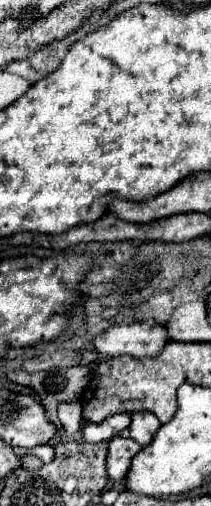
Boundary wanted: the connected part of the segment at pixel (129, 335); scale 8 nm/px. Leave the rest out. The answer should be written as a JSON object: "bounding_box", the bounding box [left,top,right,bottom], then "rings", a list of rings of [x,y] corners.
{"bounding_box":[93,319,171,361],"rings":[[[155,319],[135,321],[131,325],[113,325],[109,331],[93,341],[97,361],[105,361],[117,355],[131,357],[157,357],[171,341],[165,323]]]}

